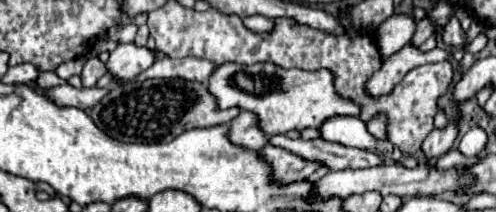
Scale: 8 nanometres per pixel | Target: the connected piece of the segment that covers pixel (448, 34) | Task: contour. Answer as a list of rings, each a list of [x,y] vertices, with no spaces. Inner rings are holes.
[[[452,17],[448,21],[448,25],[444,27],[444,35],[442,37],[444,37],[444,43],[452,45],[452,47],[462,47],[466,43],[466,33],[460,27],[460,21],[456,17]]]

